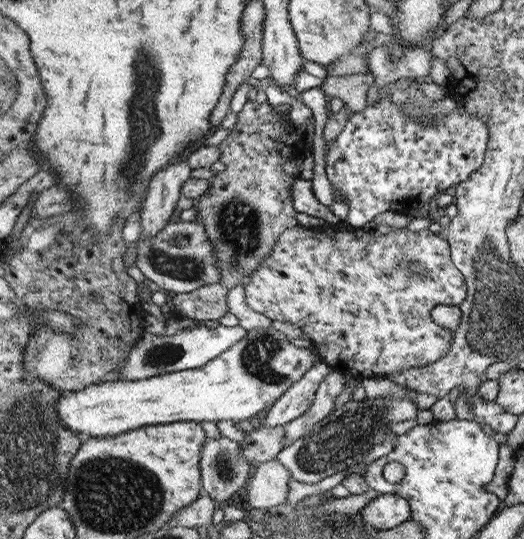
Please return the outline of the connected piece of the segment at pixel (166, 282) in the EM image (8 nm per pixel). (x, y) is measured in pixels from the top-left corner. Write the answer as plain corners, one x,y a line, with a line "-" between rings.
176,221
168,223
148,241
144,242
140,235
136,266
149,281
154,281
164,291
174,291
177,294
187,294
203,285
210,285
220,281
220,268
216,264
214,245
206,236
206,228
199,221

